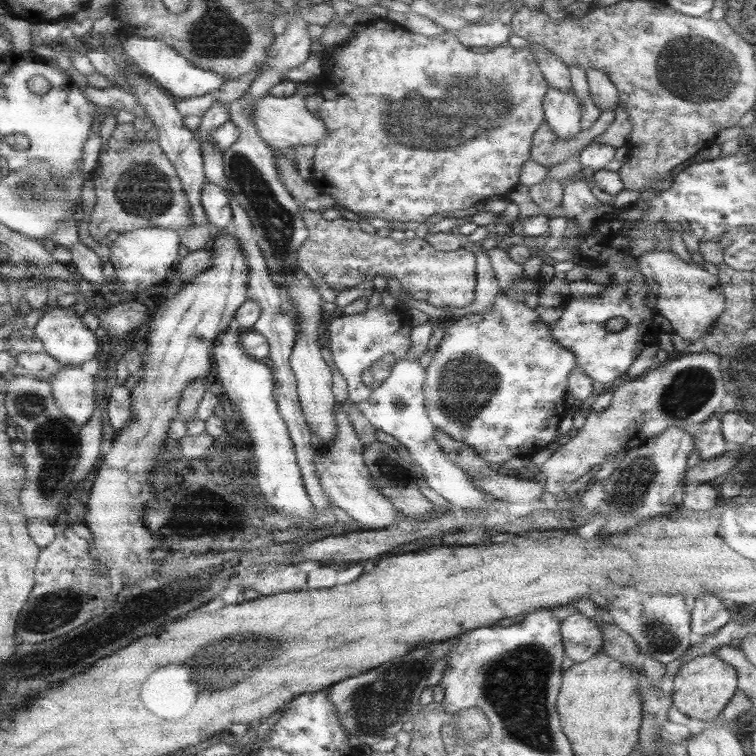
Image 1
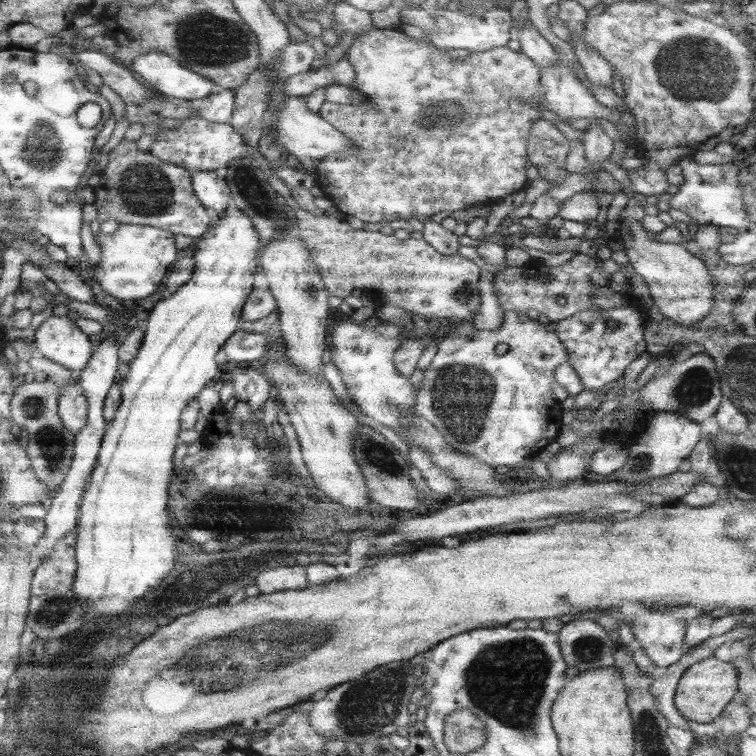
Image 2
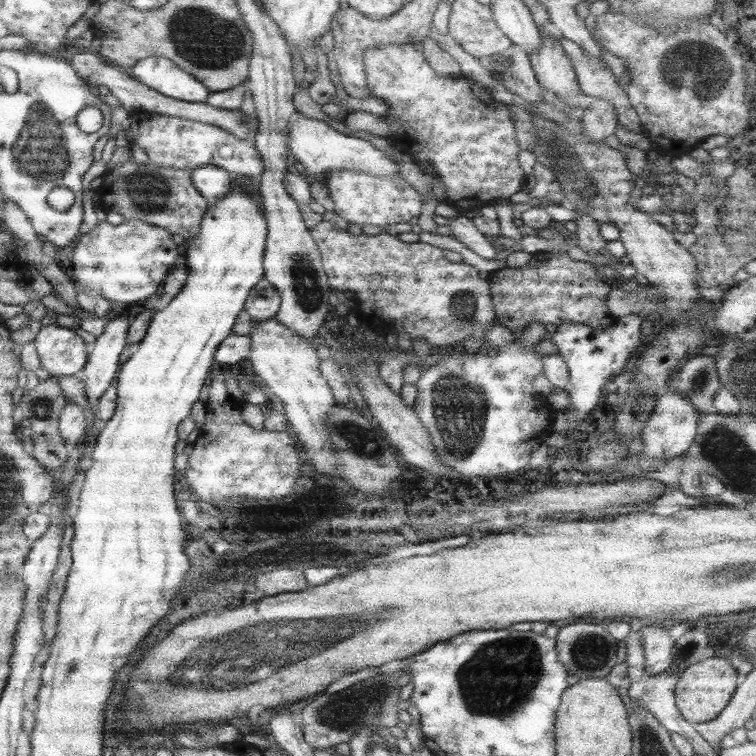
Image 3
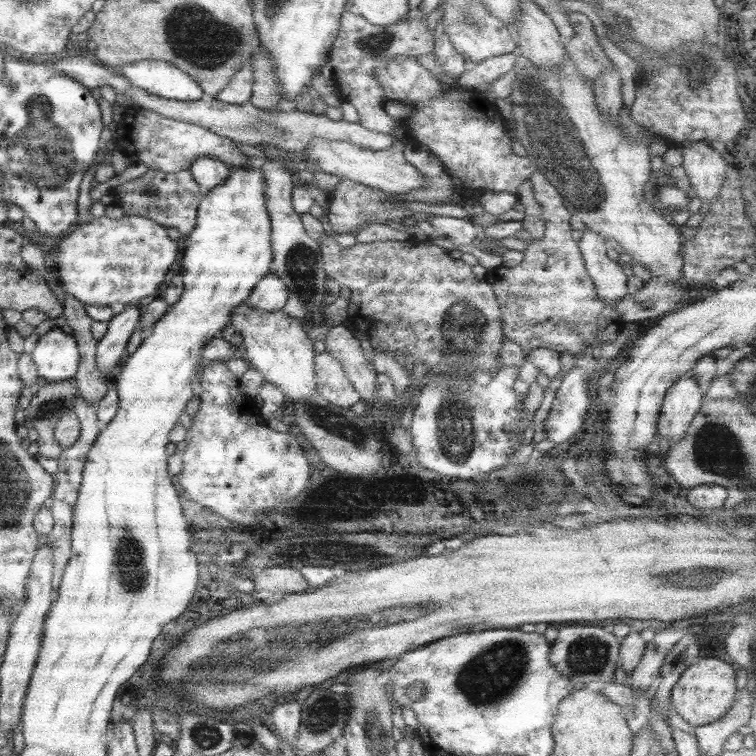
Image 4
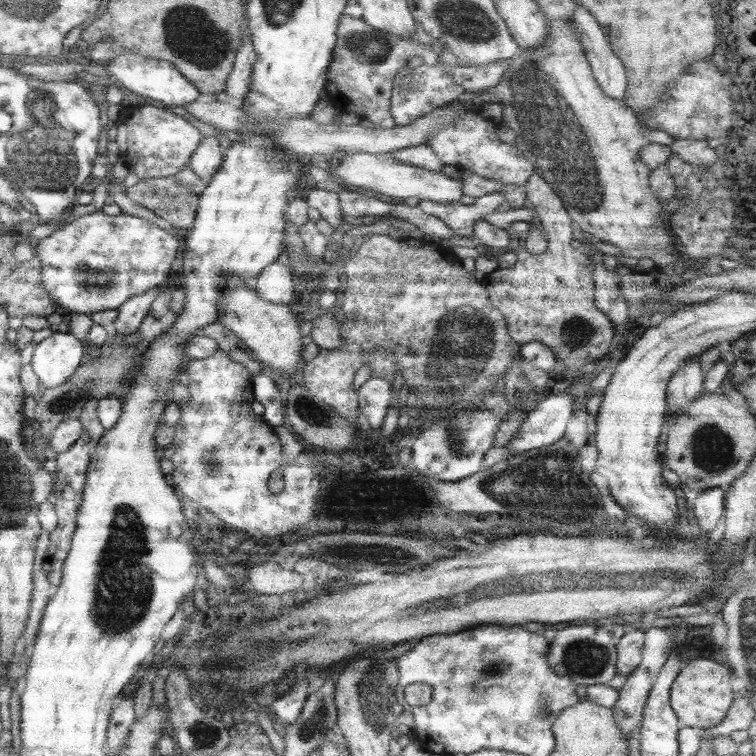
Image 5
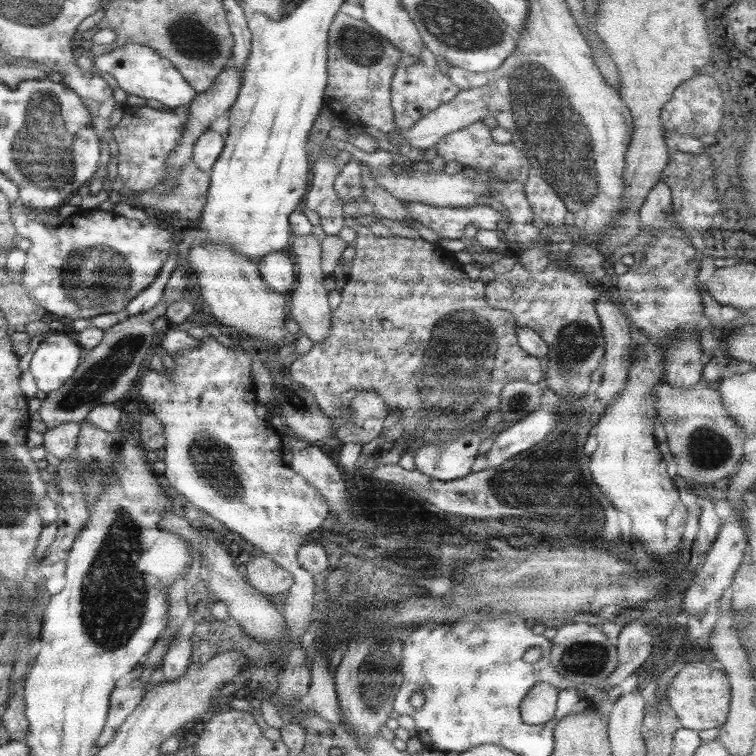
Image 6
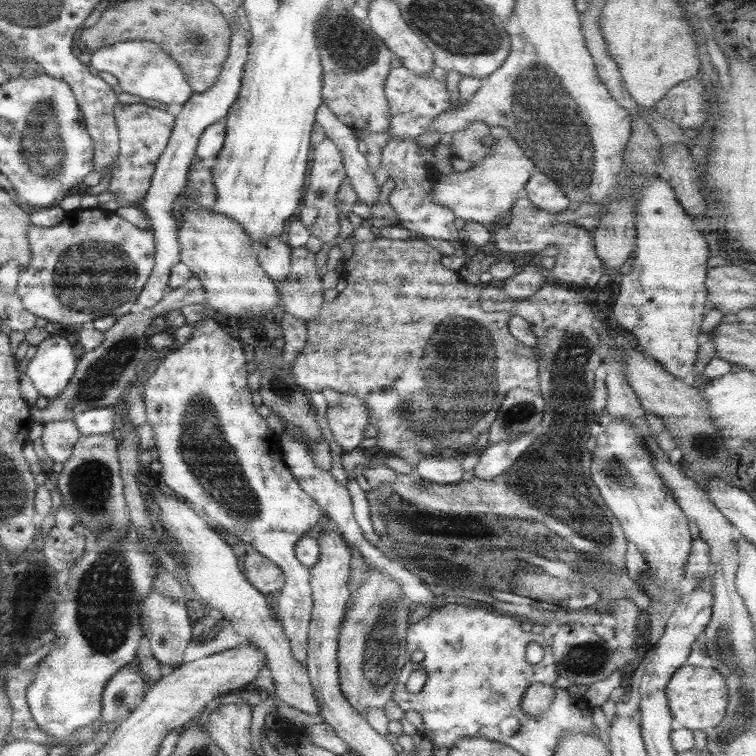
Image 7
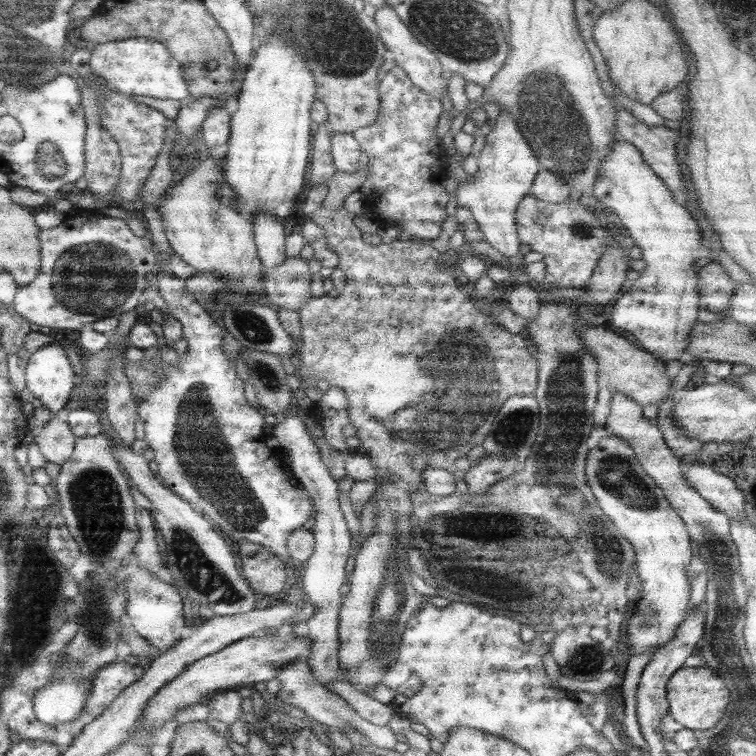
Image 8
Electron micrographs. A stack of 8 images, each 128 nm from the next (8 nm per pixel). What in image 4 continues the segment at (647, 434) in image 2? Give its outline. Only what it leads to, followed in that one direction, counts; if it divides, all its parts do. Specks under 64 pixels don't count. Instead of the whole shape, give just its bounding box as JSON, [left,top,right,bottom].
[656,373,704,444]

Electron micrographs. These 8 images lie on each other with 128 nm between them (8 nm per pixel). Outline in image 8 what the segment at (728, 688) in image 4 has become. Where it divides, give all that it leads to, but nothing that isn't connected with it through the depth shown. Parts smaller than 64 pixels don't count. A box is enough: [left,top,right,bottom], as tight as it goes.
[667,667,730,731]

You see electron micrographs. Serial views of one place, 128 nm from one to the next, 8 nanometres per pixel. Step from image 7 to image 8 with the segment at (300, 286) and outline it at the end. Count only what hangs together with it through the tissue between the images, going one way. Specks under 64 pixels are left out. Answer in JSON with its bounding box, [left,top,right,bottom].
[262,256,312,311]

